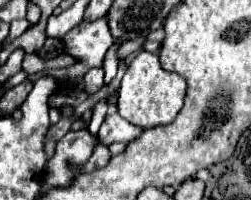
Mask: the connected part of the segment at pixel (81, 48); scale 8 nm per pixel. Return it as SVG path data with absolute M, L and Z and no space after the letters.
M100 17L96 21L82 21L64 37L66 51L76 57L80 63L64 68L51 69L41 73L42 76L53 76L58 79L73 81L82 78L91 68L99 68L104 61L106 51L114 43L114 37L108 27L108 19Z

